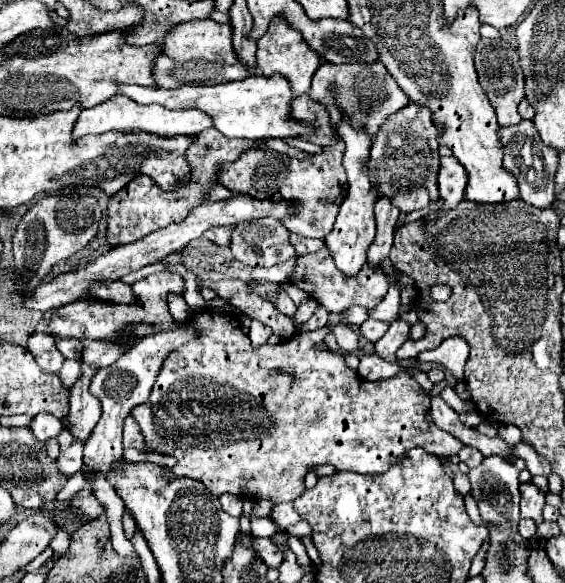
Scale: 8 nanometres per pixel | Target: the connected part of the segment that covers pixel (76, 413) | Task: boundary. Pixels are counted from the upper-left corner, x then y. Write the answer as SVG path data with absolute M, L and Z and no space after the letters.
M81 362L81 376L79 380L73 384L71 388L71 408L69 408L69 422L73 424L71 434L79 440L85 442L87 434L91 434L91 430L95 428L95 424L101 418L101 402L97 396L93 396L89 392L89 384L93 380L93 376L97 374L99 366L95 364L87 364Z

